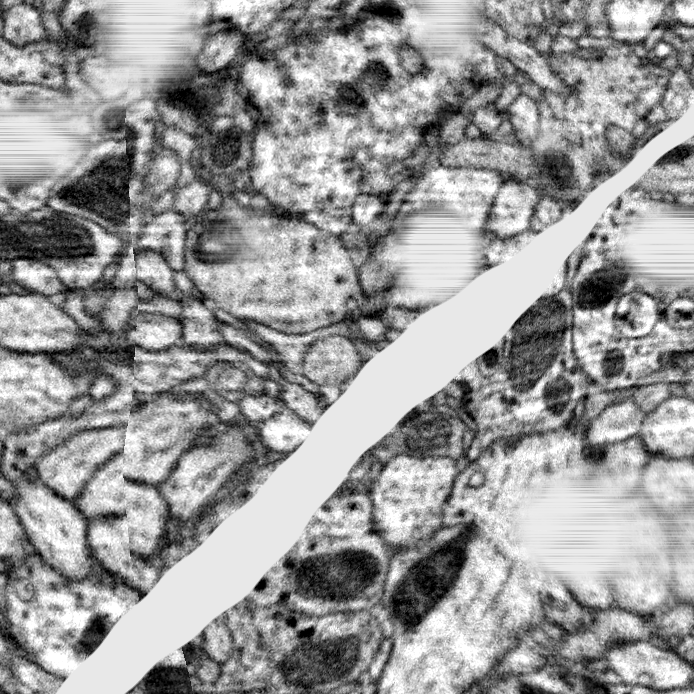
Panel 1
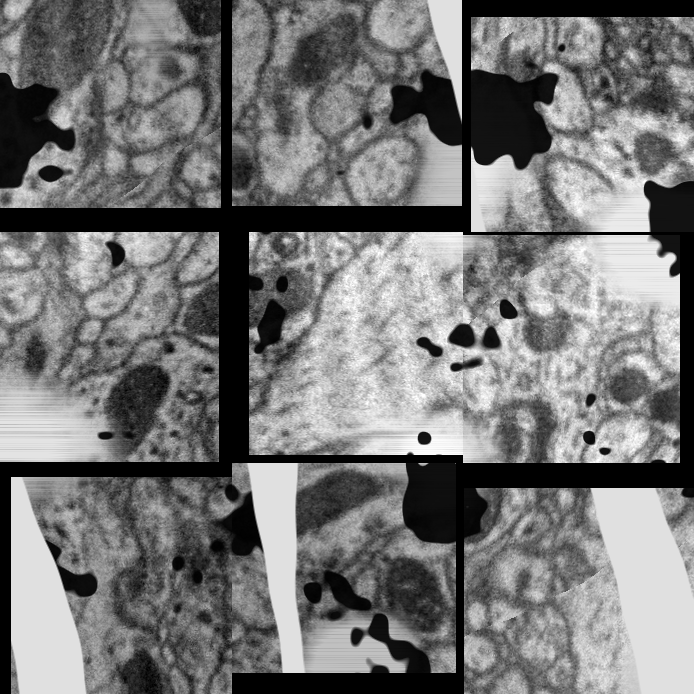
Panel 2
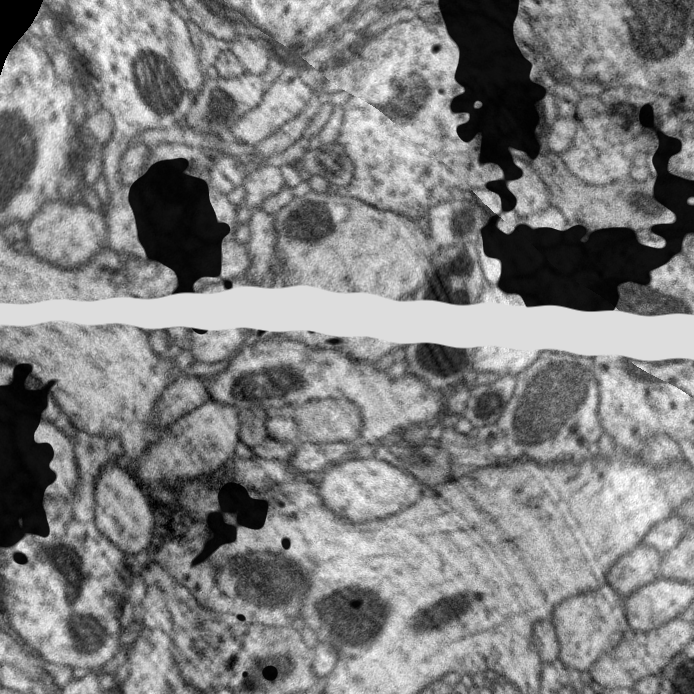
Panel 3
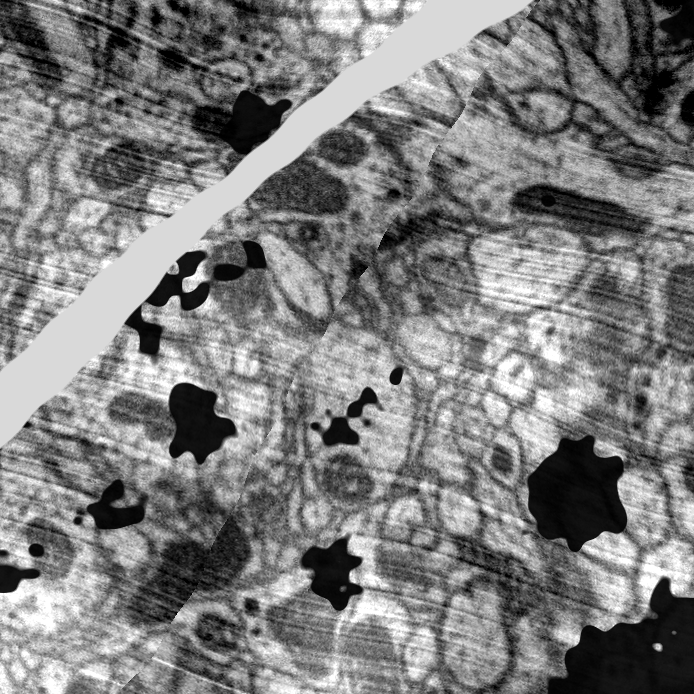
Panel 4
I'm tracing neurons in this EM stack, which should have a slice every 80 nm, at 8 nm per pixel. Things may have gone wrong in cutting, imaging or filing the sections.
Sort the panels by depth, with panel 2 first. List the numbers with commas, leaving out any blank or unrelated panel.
2, 3, 1, 4

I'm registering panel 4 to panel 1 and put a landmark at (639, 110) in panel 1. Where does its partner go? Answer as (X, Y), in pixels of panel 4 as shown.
(28, 108)

